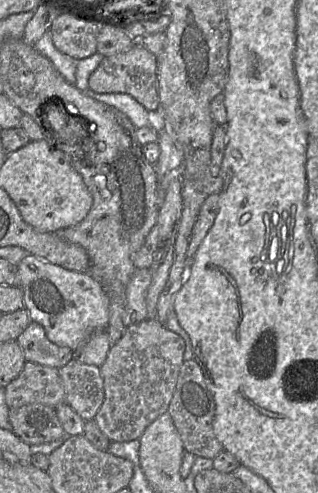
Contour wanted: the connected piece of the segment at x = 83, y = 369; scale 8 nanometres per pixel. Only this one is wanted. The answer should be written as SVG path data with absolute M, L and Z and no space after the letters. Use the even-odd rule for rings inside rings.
M73 358L58 373L65 393L64 403L84 421L93 420L104 400L100 368Z

